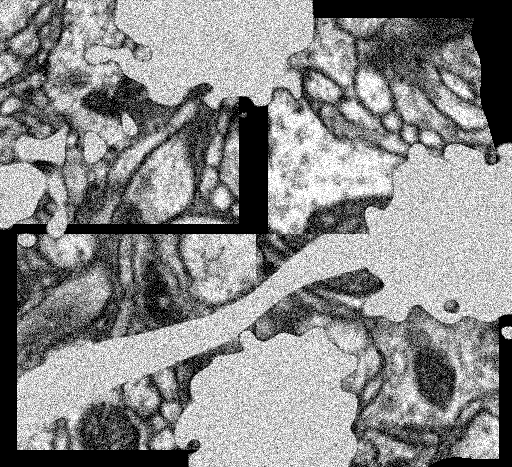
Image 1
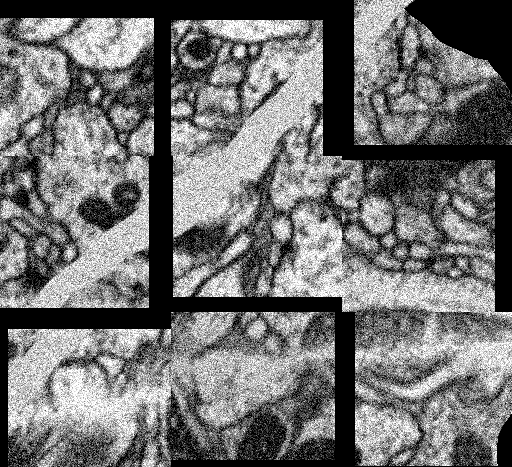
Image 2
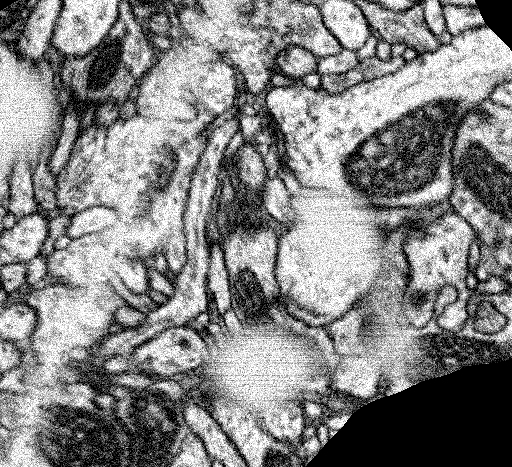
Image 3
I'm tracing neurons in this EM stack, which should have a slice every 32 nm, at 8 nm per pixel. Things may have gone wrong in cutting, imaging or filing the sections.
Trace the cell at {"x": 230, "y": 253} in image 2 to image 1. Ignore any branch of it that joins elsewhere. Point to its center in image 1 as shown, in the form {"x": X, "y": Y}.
{"x": 190, "y": 108}

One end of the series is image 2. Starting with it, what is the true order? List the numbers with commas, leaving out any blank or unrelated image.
2, 1, 3

